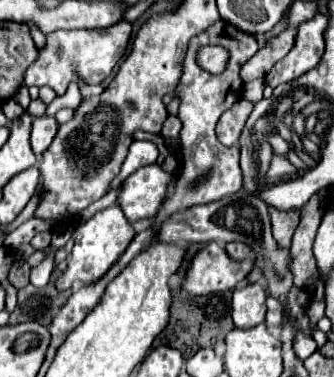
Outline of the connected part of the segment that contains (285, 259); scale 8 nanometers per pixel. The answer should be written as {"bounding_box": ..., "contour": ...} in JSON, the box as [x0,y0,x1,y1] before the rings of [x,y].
{"bounding_box":[160,188,292,310],"contour":[[[244,188],[222,200],[192,206],[180,214],[174,214],[162,224],[160,238],[162,242],[224,242],[224,244],[244,242],[248,244],[254,254],[254,264],[262,272],[262,278],[266,282],[266,292],[272,298],[276,298],[286,310],[286,292],[290,292],[290,286],[292,286],[292,270],[290,270],[292,254],[288,248],[282,248],[274,240],[270,232],[270,212],[264,206],[264,202],[260,198],[254,198],[254,194],[248,194]]]}

